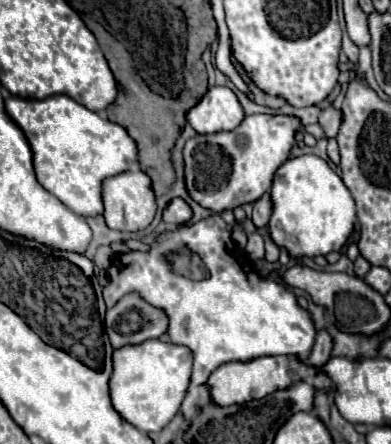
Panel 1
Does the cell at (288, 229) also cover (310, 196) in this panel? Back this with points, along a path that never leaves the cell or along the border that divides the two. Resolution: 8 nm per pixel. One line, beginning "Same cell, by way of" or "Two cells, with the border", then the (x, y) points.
Same cell, by way of (285, 205)

